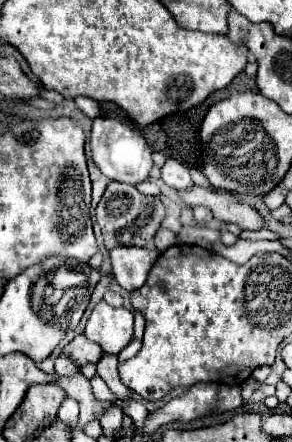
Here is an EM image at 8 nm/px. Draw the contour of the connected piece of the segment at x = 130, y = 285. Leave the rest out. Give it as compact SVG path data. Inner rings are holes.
M116 247L110 251L112 271L116 281L126 291L136 291L144 285L148 271L158 259L158 251L148 251L144 247Z

